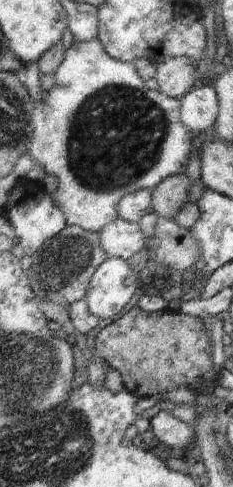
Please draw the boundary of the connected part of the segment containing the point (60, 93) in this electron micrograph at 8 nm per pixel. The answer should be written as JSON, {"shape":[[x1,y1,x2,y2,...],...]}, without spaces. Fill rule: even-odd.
{"shape":[[94,37,87,42,75,41,67,48,65,60,57,69,57,85,49,93,46,101,36,102,37,107,32,115,33,139,29,145,28,154,36,167,41,166,44,174,54,175,59,182,57,190,53,194,55,204,65,213,67,223,71,226,78,226,82,229,100,233,107,225,113,224,121,217,119,204,125,199,125,195,140,190,152,190,157,188,165,179,186,173,186,167,190,163,190,153,192,153,192,136,187,125,181,120,181,98,171,98,163,94,160,90,148,89,145,78,138,73,134,63,129,64,114,59,106,50,98,37],[106,137,112,137,108,141]]}

